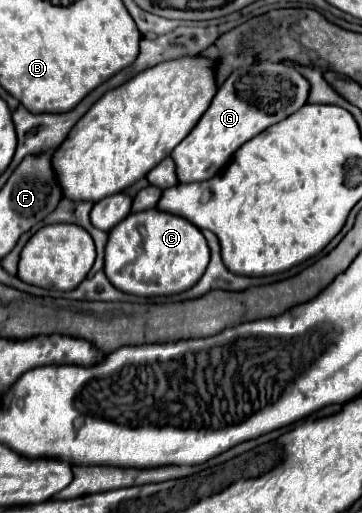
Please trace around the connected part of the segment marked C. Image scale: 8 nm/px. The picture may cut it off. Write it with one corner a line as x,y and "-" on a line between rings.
157,208
129,214
109,232
105,246
105,274
109,282
137,296
179,294
197,284
207,264
209,246
203,232
189,220

